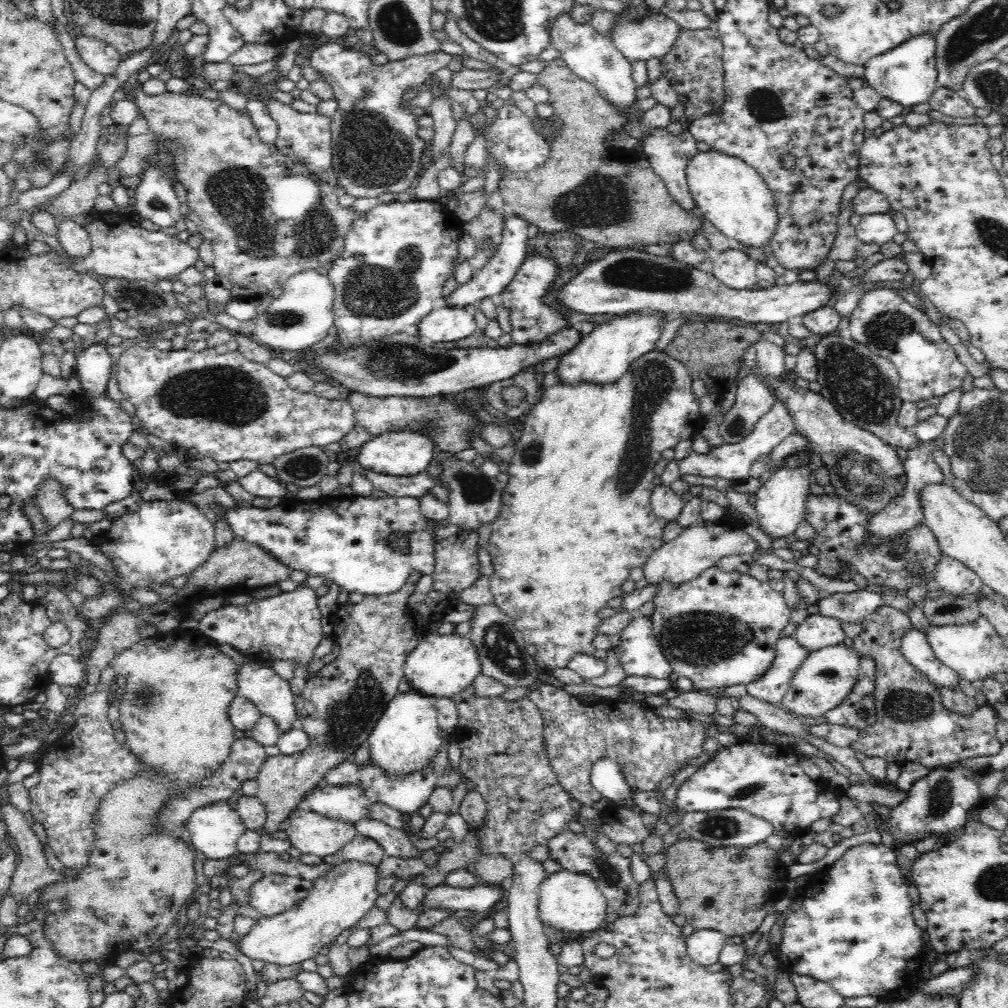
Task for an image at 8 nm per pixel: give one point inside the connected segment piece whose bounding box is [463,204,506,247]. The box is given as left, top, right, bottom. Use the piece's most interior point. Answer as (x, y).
(489, 225)

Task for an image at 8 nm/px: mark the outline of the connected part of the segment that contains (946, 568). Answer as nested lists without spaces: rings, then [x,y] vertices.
[[[944,555],[940,558],[940,562],[936,564],[933,576],[935,576],[934,581],[937,583],[938,589],[955,595],[976,594],[980,592],[983,585],[980,577],[968,566]]]

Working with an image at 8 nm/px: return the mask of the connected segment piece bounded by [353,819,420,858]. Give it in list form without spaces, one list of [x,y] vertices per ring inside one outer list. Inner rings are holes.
[[[360,819],[354,824],[361,835],[373,838],[391,857],[414,858],[420,856],[404,831],[376,819]]]

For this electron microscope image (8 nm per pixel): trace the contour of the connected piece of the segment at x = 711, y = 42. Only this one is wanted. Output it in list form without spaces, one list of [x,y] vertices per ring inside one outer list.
[[[680,30],[674,46],[658,60],[661,61],[662,75],[671,83],[685,110],[685,118],[690,122],[706,114],[716,114],[724,102],[724,72],[722,57],[723,42],[718,30]]]

